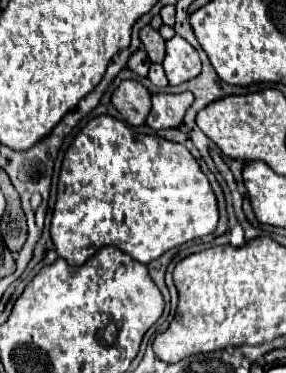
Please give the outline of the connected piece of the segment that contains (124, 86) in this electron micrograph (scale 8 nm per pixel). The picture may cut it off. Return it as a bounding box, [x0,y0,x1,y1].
[112,80,150,126]

